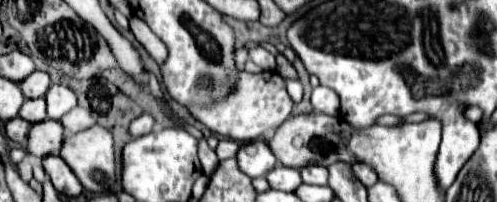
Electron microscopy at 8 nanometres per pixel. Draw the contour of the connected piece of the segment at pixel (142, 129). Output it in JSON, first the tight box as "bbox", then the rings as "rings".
{"bbox":[129,113,155,137],"rings":[[[143,113],[141,117],[137,117],[137,119],[129,125],[129,133],[131,133],[133,137],[141,137],[141,135],[153,131],[153,127],[155,127],[155,119],[153,119],[149,113]]]}

